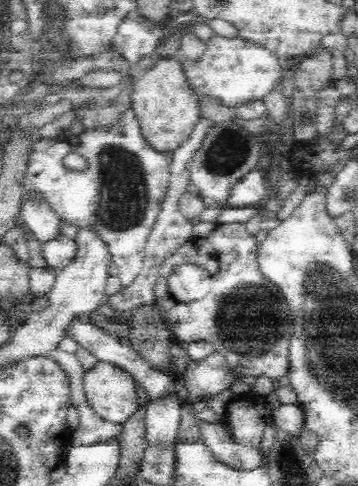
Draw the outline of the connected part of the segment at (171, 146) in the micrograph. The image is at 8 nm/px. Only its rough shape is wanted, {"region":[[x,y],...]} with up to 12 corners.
{"region":[[175,57],[133,82],[130,107],[157,152],[177,150],[201,119]]}

